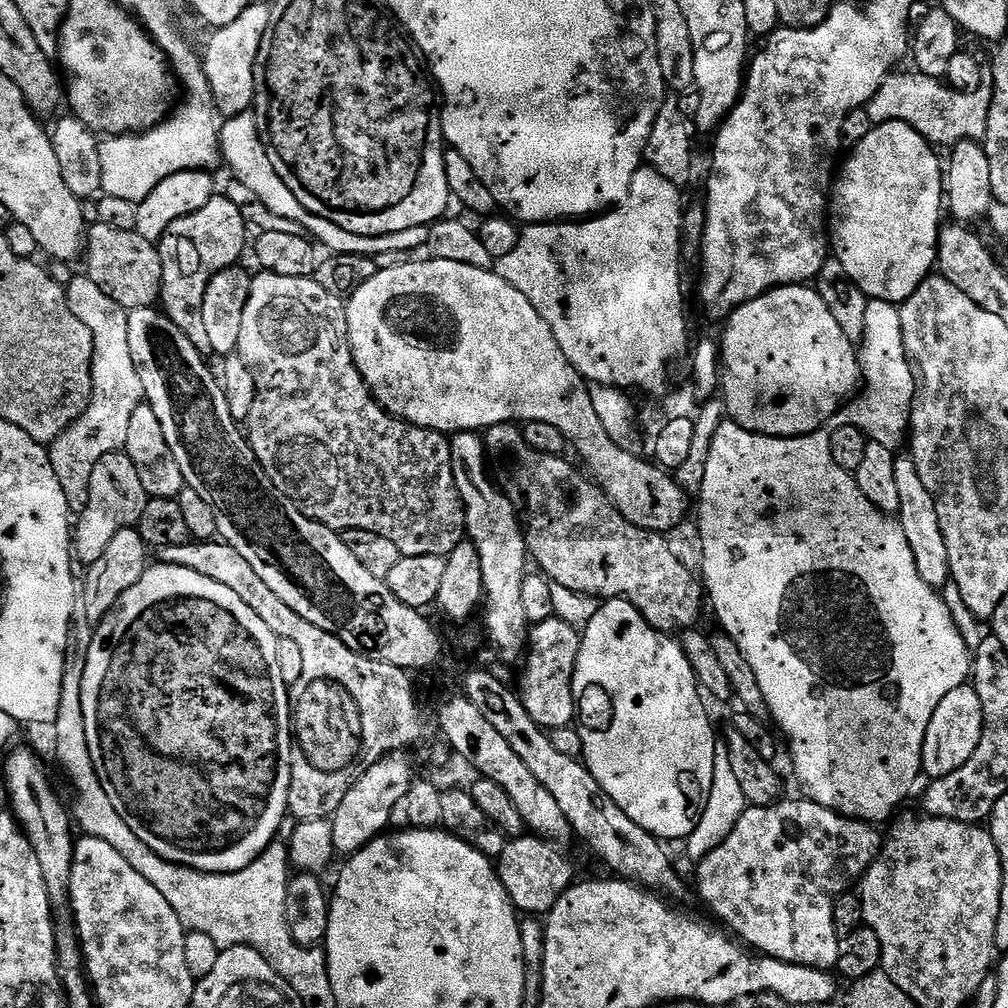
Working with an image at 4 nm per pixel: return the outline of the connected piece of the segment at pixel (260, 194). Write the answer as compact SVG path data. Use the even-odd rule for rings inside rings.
M249 110L225 119L219 127L221 157L230 166L239 182L256 196L263 206L274 216L294 222L304 229L321 247L326 246L333 255L345 256L371 256L381 258L384 254L392 252L412 252L425 249L431 236L431 227L411 227L408 230L396 231L392 235L360 236L344 231L340 226L334 226L328 219L310 215L304 206L290 193L289 187L278 177L278 172L270 163L269 155L265 152L264 143L258 134L256 113Z

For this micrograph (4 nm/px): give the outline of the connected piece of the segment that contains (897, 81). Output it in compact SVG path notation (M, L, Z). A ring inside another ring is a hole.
M904 72L901 76L889 75L878 94L870 98L866 109L873 125L885 124L891 120L909 124L933 146L955 146L963 140L983 141L988 125L988 111L992 105L991 87L985 86L976 92L955 92L935 76L909 72Z

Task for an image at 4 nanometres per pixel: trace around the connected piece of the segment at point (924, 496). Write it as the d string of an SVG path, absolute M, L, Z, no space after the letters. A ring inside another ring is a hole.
M911 455L896 456L894 478L898 481L898 506L900 507L898 519L902 532L906 534L906 542L910 542L910 550L914 553L914 564L918 566L918 574L922 574L922 582L926 582L930 587L937 590L943 589L943 584L947 585L950 580L950 562L946 554L946 538L942 538L942 522L938 522L938 506L934 506L934 498L930 498L930 490L922 486L922 478L918 478L918 466L914 466Z

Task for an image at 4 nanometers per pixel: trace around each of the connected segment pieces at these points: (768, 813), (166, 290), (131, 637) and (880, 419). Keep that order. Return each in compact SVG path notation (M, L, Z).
M784 798L765 808L745 807L742 818L738 818L738 826L699 861L694 884L700 887L700 896L708 903L709 910L722 923L729 924L733 928L731 931L749 949L787 964L832 972L838 962L841 938L834 926L834 902L863 877L880 853L881 829L839 816L813 800L799 799Z
M220 194L213 195L202 210L178 218L168 227L168 233L158 242L162 258L162 290L160 304L165 316L194 342L196 349L208 358L213 355L210 338L202 319L202 302L206 298L206 286L222 270L233 267L244 252L244 239L248 228L244 216L232 200Z
M163 562L153 563L145 568L142 578L138 582L134 582L134 586L130 586L130 590L126 590L126 594L122 594L118 598L118 602L108 611L106 618L95 625L90 642L90 654L86 658L86 674L82 678L82 715L86 718L86 742L90 742L90 758L94 758L94 770L98 770L102 790L106 790L110 802L114 802L114 810L118 810L118 814L122 814L126 826L130 826L130 830L134 830L134 834L138 834L138 838L142 838L142 842L146 842L146 846L150 846L150 850L154 850L154 854L158 854L172 864L180 865L181 868L193 868L199 872L237 872L250 866L250 862L254 862L254 858L261 856L271 846L272 841L281 835L280 827L284 824L284 816L286 820L289 815L288 799L292 785L294 725L290 685L282 682L282 674L278 667L277 636L270 630L270 626L266 626L266 622L262 622L262 618L258 618L258 614L254 614L254 610L250 610L250 606L246 606L246 602L242 602L242 598L238 598L238 594L234 594L234 590L222 586L222 582L214 582L214 578L205 578L204 575L198 574L194 570L186 570L182 566Z
M869 300L866 306L866 326L868 329L864 341L858 345L864 389L832 417L830 424L832 428L854 426L862 430L862 434L871 443L900 450L903 444L905 447L906 437L910 432L912 403L916 397L916 376L912 373L912 364L908 360L902 338L899 307L890 302Z

